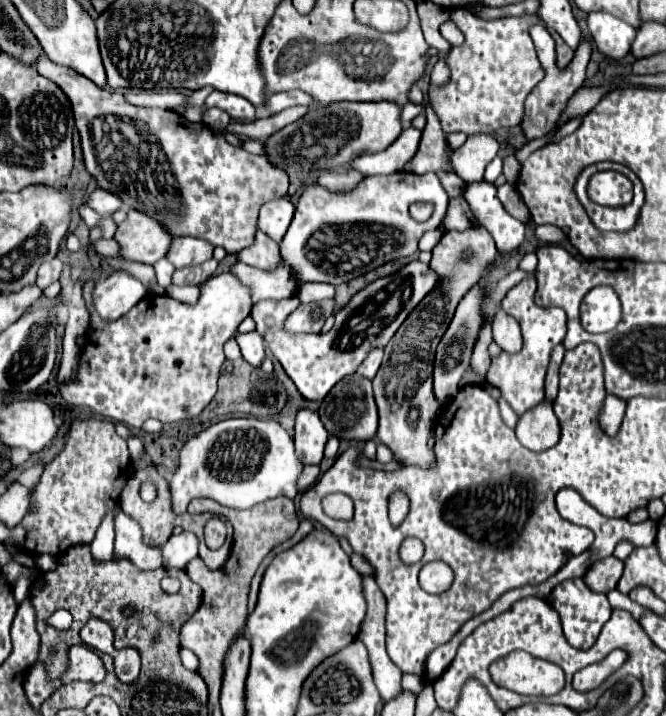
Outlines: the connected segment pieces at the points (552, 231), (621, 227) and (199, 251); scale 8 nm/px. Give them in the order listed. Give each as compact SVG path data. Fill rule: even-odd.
M540 225L536 227L536 237L546 243L562 243L566 239L566 233L554 225Z
M602 161L602 163L594 163L590 167L586 167L578 181L576 181L576 195L578 199L582 201L584 209L588 211L590 219L594 221L594 225L600 229L600 231L628 231L636 225L636 219L638 219L638 213L640 213L640 207L644 203L644 191L642 191L642 183L640 179L634 175L632 169L620 165L620 163L612 163L612 161ZM598 171L618 171L622 175L626 175L632 183L634 183L634 199L624 205L624 207L602 207L598 203L594 203L586 189L588 189L588 181L594 173Z
M176 237L172 239L172 245L166 253L166 259L176 267L190 267L190 265L200 265L212 257L212 245L204 239L196 237Z

